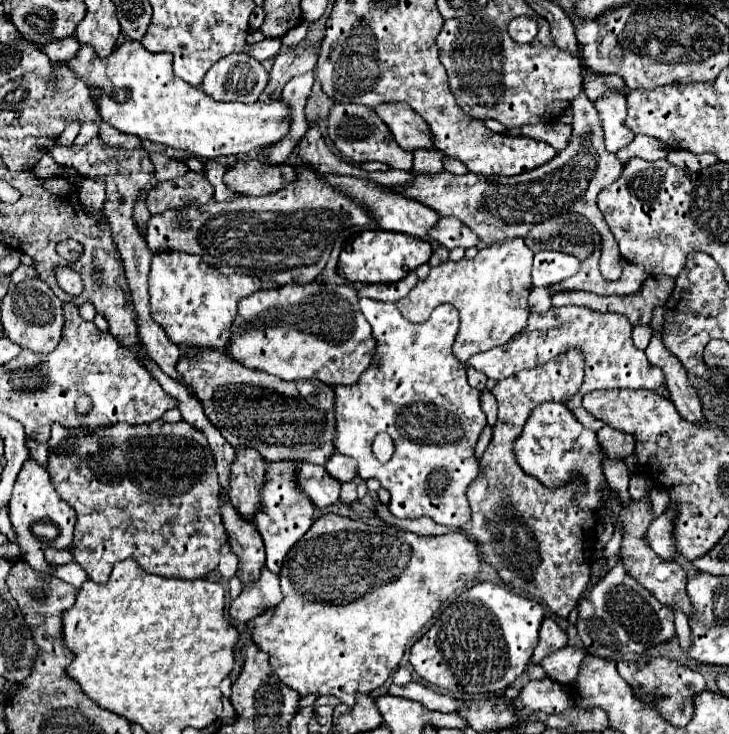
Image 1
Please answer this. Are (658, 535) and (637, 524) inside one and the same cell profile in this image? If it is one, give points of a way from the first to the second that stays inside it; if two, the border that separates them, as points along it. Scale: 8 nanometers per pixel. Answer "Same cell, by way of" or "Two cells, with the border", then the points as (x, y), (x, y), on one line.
Two cells, with the border (650, 525), (645, 536), (647, 544), (663, 560), (675, 561)

